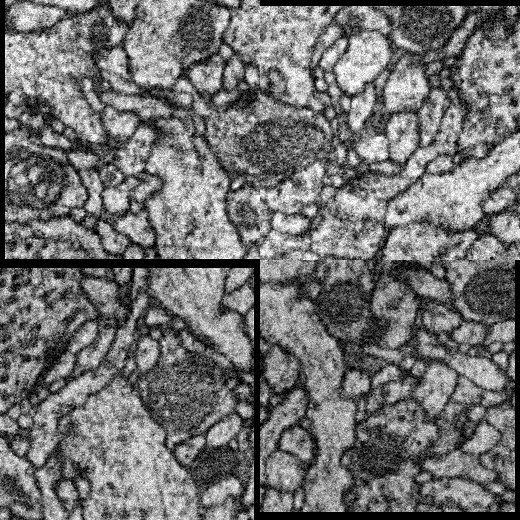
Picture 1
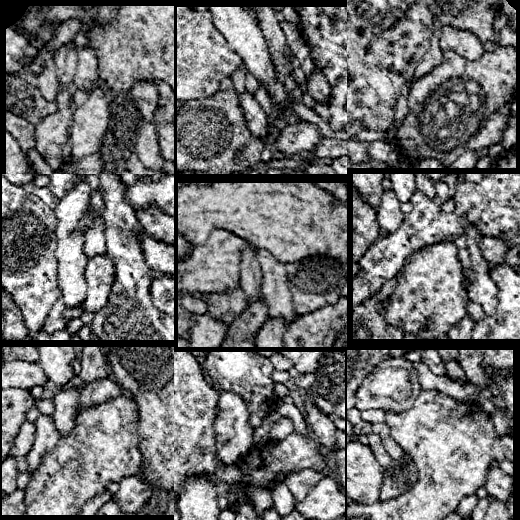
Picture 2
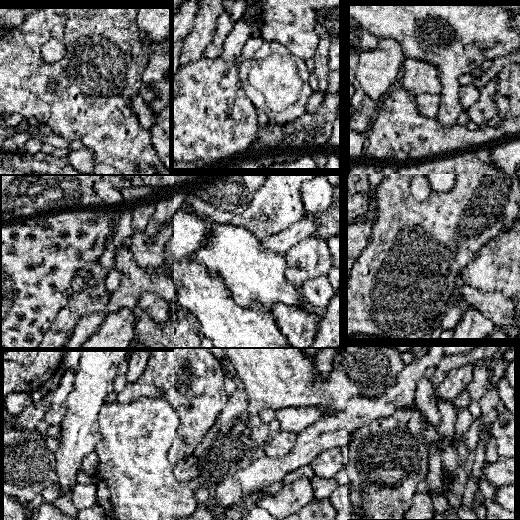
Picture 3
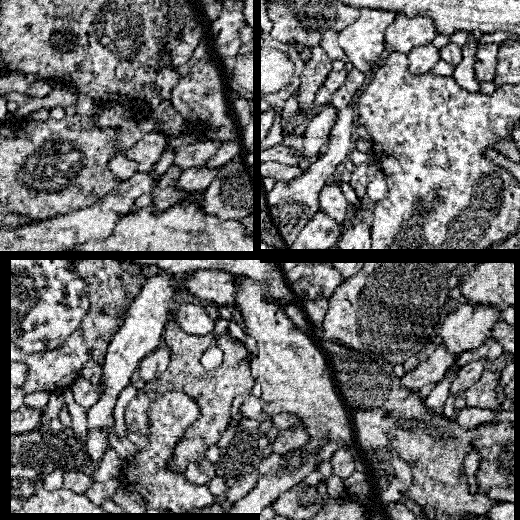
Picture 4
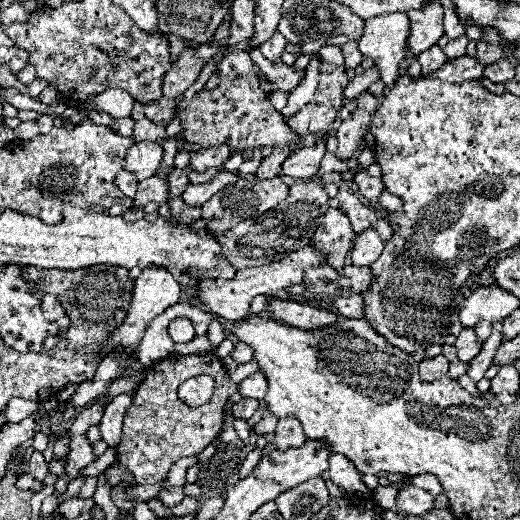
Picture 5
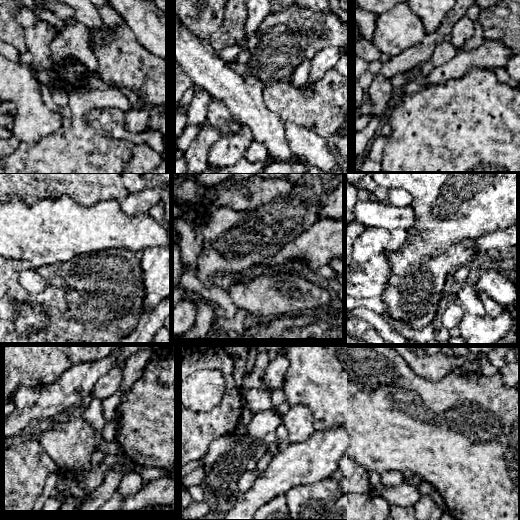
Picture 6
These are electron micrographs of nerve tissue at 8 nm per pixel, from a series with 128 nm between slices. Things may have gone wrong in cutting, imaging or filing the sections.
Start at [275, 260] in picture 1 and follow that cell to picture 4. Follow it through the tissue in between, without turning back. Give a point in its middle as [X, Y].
[304, 283]

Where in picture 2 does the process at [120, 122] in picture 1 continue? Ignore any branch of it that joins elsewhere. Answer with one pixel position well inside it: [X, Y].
[481, 289]

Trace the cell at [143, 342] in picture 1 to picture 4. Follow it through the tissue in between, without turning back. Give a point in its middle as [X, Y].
[155, 364]

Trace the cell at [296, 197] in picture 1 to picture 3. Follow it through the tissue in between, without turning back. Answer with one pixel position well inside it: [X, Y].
[87, 96]

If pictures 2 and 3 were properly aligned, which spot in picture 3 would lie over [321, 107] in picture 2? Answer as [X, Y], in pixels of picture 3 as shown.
[95, 294]

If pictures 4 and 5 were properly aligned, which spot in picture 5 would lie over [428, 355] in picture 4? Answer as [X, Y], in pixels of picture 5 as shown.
[444, 349]

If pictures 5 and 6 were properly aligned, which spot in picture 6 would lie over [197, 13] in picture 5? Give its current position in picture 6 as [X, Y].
[199, 12]

